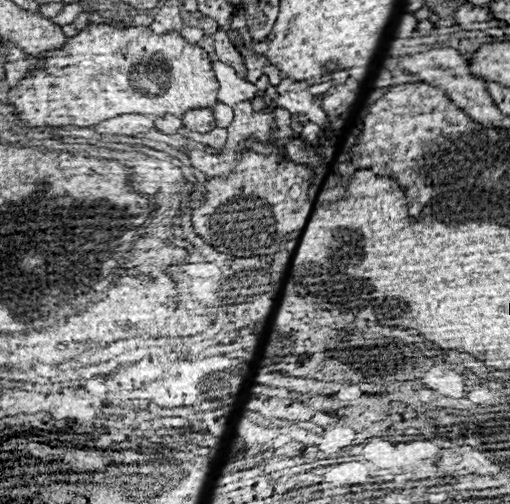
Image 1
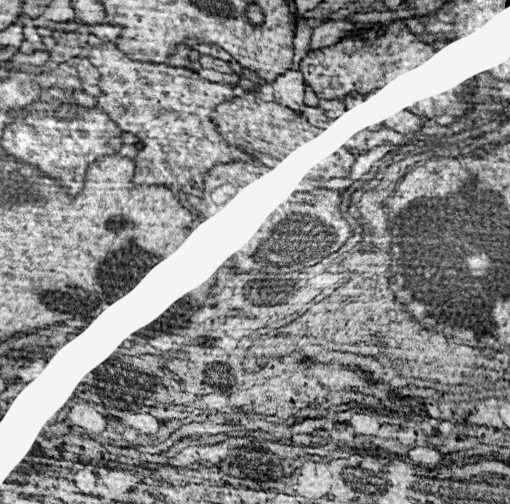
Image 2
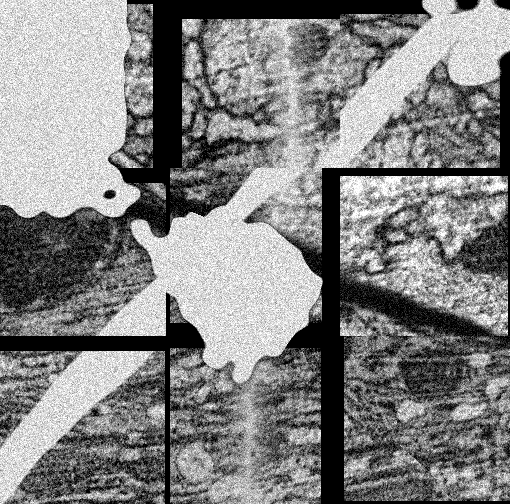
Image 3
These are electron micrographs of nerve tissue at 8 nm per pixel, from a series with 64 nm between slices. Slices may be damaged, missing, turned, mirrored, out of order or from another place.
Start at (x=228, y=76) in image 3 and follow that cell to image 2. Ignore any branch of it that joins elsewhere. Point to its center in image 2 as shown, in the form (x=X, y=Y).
(x=211, y=5)

